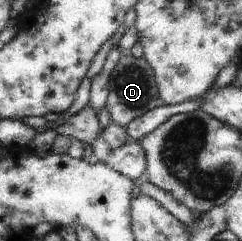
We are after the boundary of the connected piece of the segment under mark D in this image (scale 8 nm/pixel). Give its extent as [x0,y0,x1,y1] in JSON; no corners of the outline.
[107,54,165,129]

